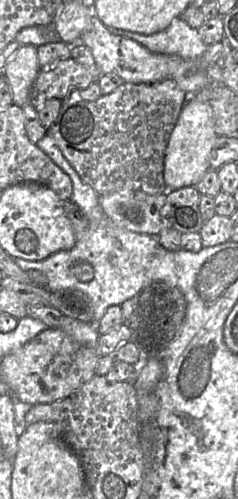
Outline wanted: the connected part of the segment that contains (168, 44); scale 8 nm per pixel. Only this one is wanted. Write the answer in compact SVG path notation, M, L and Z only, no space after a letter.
M181 17L174 19L166 29L150 35L113 27L108 29L114 35L140 43L151 52L176 55L184 59L199 59L208 48L198 30L189 26Z

